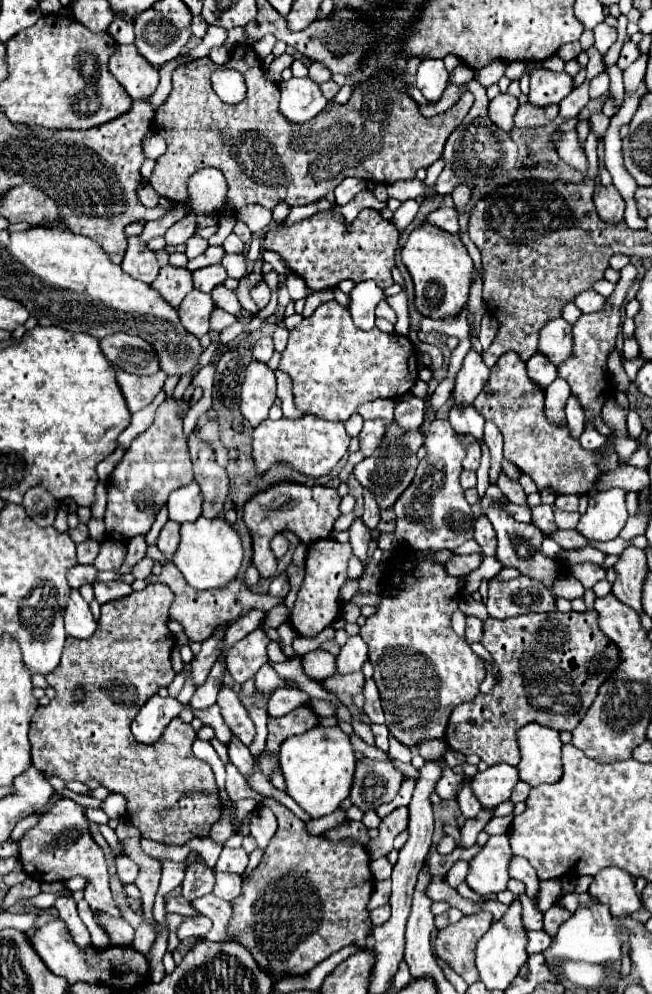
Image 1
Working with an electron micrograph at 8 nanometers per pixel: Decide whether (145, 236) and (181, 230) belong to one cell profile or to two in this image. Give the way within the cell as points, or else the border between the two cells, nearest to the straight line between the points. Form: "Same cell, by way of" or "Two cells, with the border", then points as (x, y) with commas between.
Two cells, with the border (163, 237), (166, 234), (166, 231), (174, 223), (176, 223), (176, 221), (183, 219), (187, 215), (187, 213)

